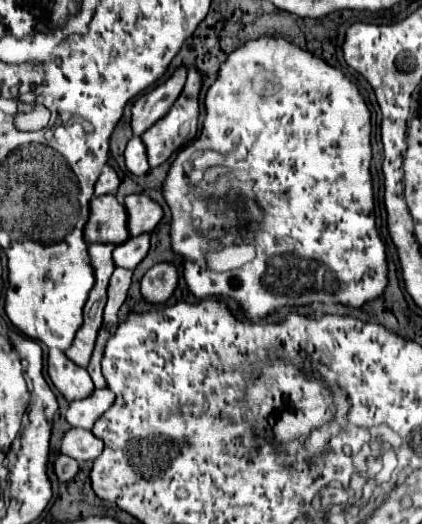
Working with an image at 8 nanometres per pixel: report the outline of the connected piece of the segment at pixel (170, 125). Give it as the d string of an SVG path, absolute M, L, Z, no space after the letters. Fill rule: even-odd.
M194 67L188 69L188 79L186 79L186 85L180 93L180 97L176 99L176 103L172 105L172 109L168 111L166 117L162 117L162 121L158 121L156 125L152 125L144 135L142 135L142 143L146 147L146 155L148 155L148 163L150 167L158 167L162 165L164 161L170 159L170 155L174 153L174 149L178 145L184 145L188 141L194 139L196 135L196 125L198 125L198 93L200 93L200 85L202 85L202 79L198 75L198 71Z

